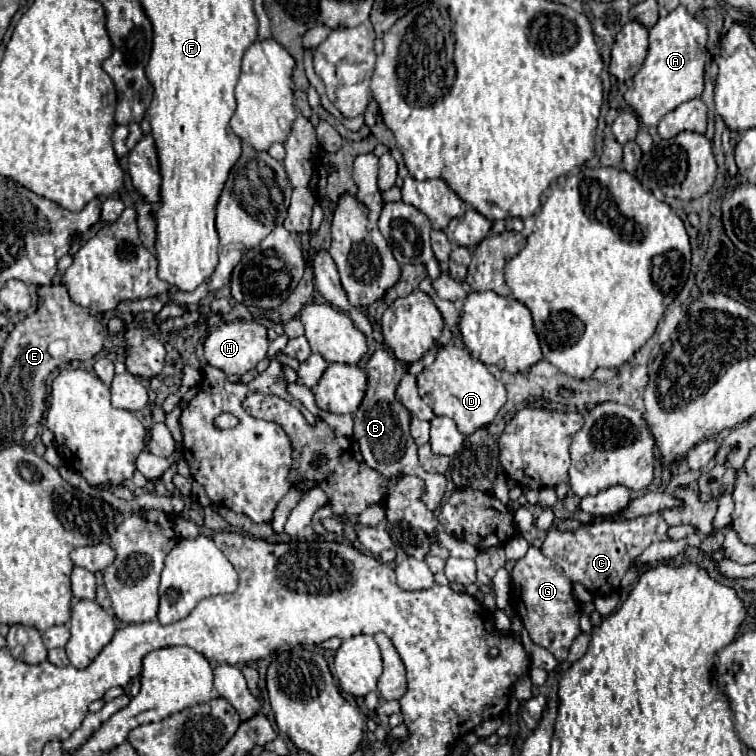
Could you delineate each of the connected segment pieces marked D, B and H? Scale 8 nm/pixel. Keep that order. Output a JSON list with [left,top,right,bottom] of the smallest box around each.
[[417,342,507,436],[353,350,431,482],[203,320,269,376]]

